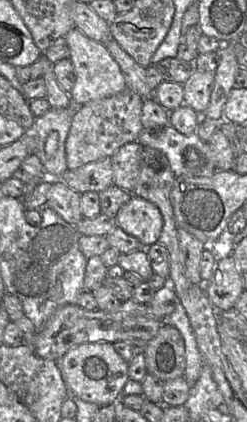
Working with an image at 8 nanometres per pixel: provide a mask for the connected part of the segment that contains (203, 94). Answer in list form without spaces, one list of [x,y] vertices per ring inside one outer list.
[[[195,69],[182,85],[184,104],[195,112],[204,112],[214,87],[215,72]]]

